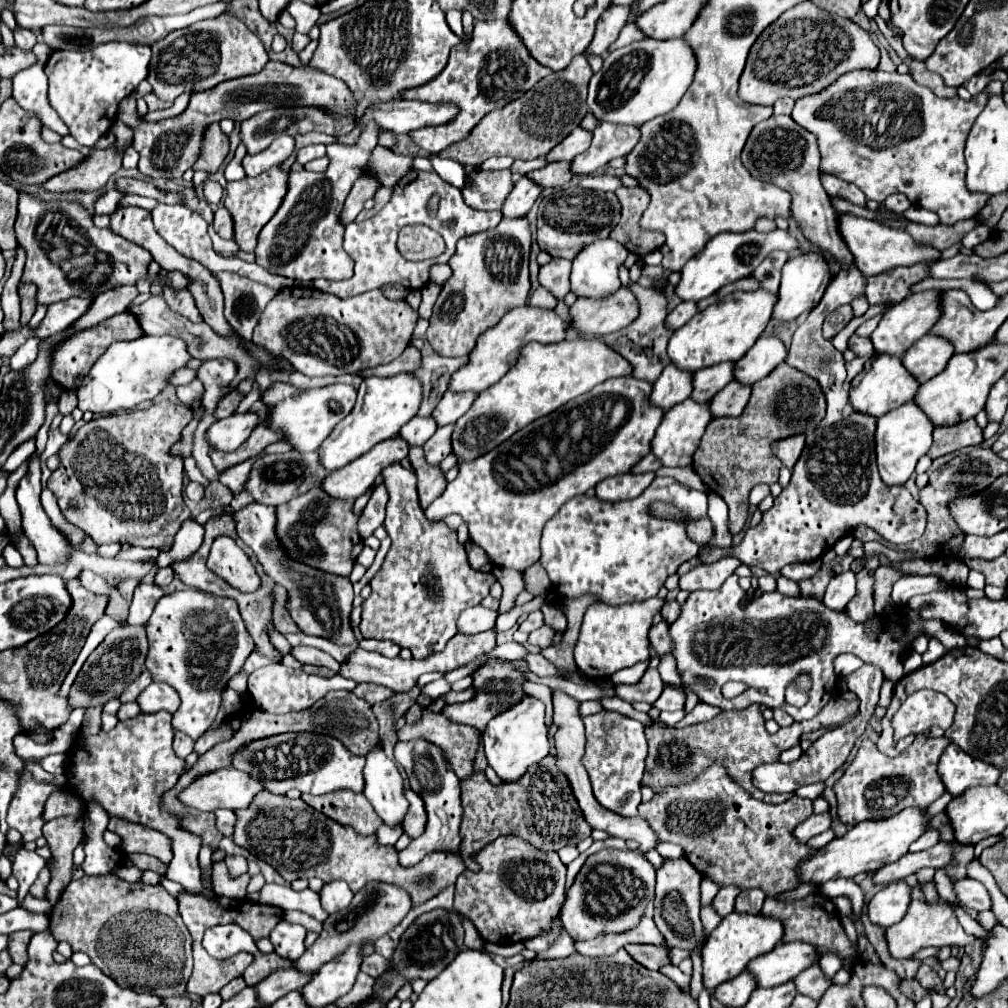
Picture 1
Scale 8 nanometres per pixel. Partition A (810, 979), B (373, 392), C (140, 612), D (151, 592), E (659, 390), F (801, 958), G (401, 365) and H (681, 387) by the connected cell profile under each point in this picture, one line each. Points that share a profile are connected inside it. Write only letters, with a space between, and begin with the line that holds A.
A
B
C D
E H
F
G

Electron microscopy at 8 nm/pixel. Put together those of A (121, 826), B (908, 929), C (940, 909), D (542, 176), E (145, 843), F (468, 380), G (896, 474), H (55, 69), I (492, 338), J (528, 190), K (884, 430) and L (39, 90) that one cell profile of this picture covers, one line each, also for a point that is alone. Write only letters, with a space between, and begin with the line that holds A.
A E
B C
D
F I
G K
H
J
L

